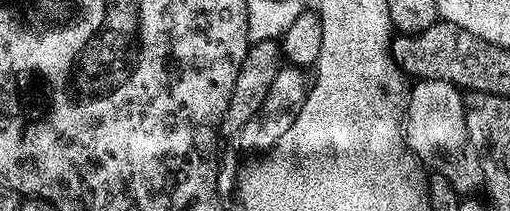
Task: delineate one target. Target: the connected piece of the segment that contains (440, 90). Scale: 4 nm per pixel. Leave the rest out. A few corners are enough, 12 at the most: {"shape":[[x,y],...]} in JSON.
{"shape":[[447,81],[407,91],[403,134],[458,193],[480,188],[466,100]]}

